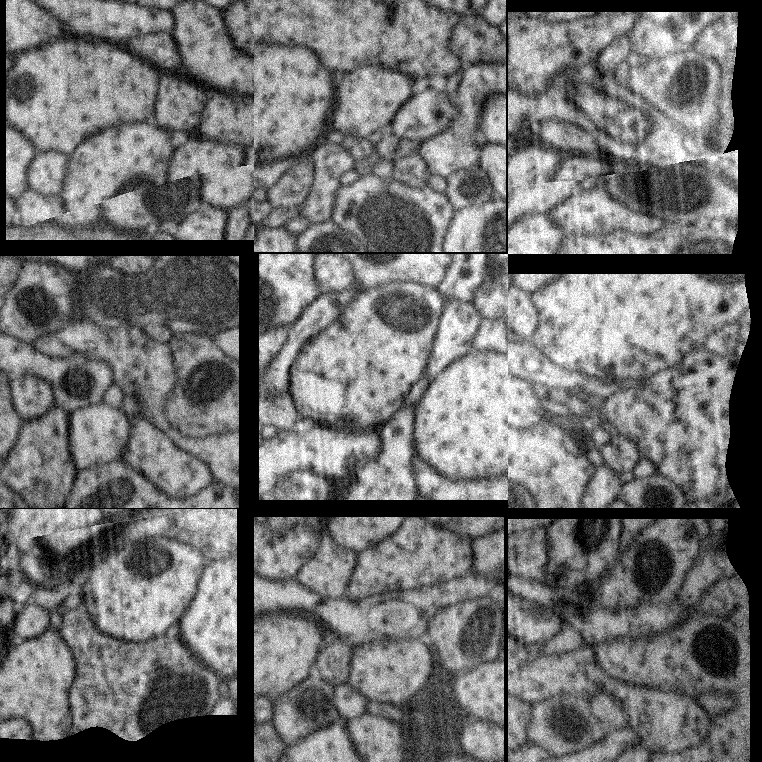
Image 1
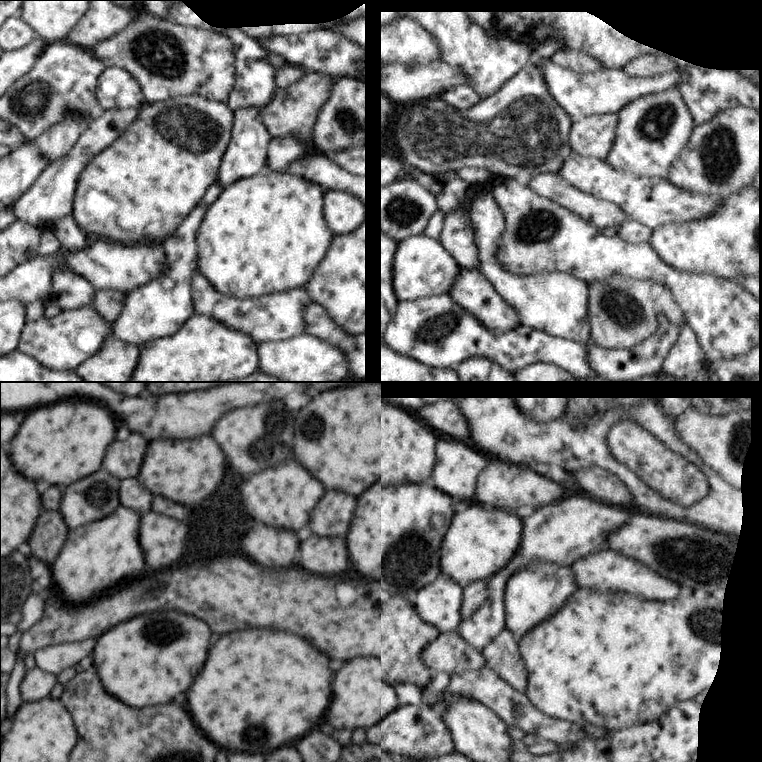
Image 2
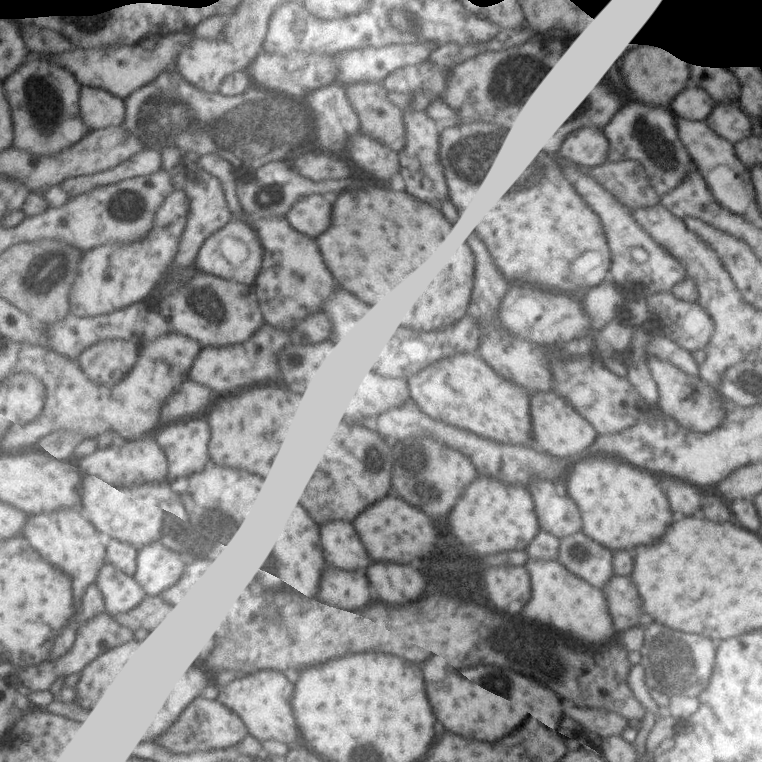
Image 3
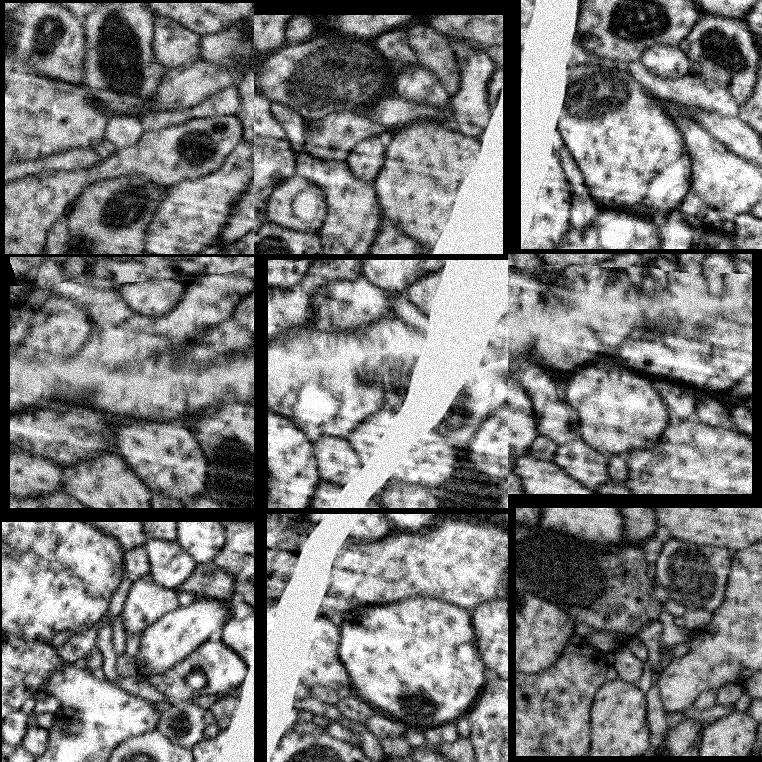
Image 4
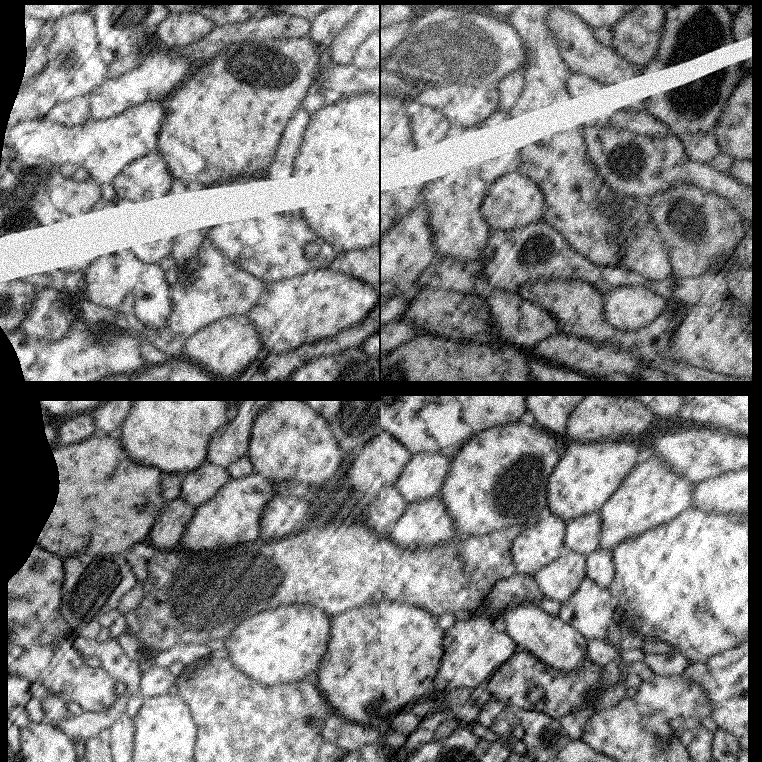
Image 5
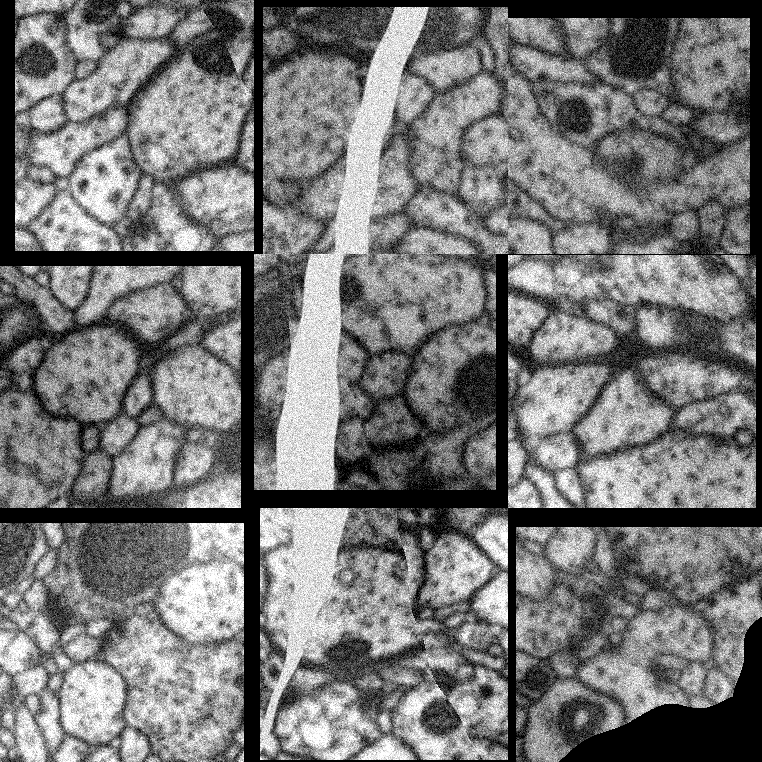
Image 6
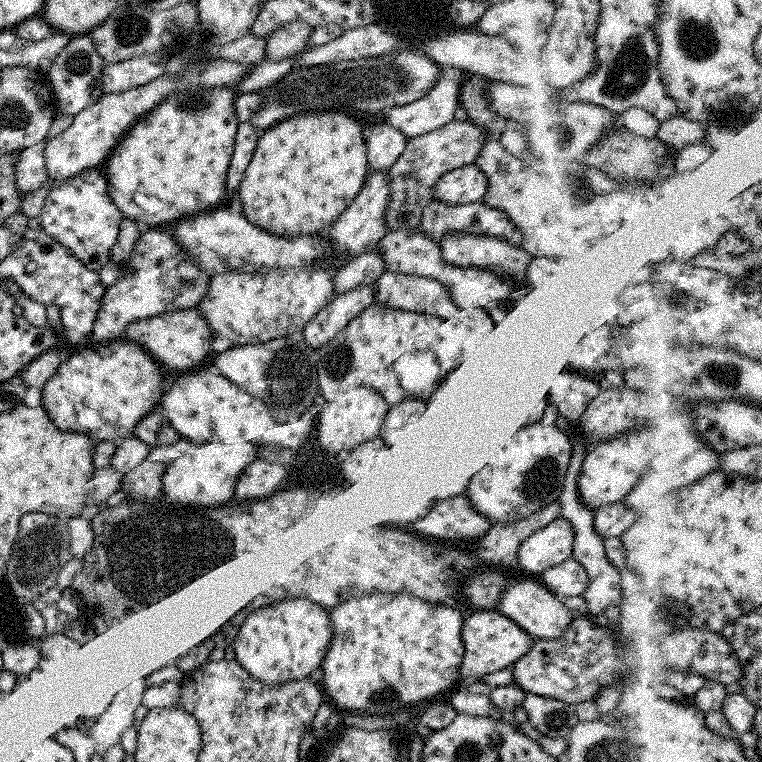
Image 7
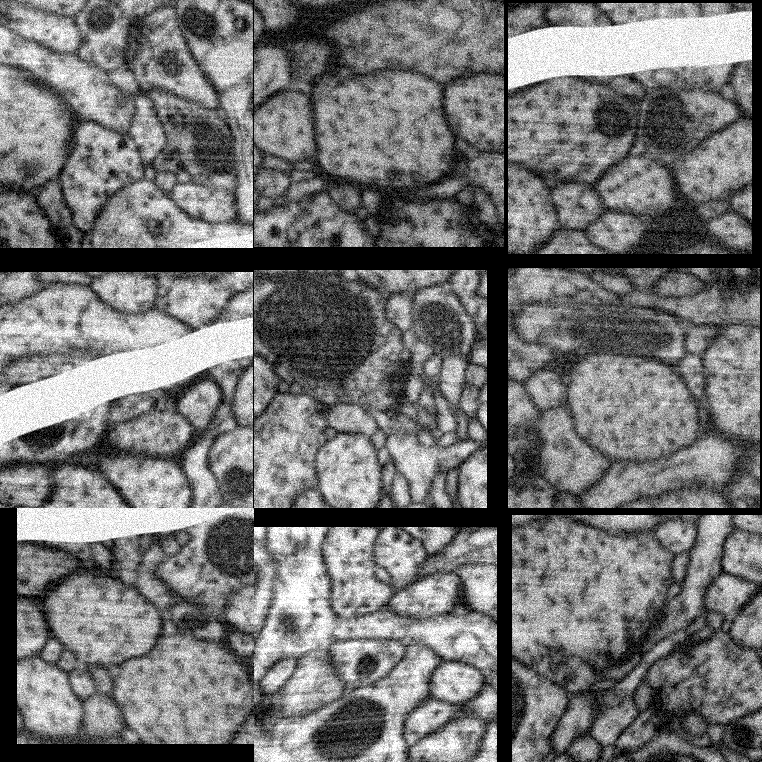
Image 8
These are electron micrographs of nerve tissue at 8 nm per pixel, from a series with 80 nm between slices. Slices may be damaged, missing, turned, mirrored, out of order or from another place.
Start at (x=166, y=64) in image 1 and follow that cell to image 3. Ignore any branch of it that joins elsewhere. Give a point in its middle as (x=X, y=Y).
(x=190, y=400)

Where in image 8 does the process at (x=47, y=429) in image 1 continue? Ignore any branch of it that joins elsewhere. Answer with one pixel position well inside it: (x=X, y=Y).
(x=299, y=622)

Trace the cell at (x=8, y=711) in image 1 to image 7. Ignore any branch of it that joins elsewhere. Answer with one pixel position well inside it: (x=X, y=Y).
(x=169, y=743)

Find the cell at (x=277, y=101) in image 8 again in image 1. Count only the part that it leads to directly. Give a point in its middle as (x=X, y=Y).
(x=366, y=101)

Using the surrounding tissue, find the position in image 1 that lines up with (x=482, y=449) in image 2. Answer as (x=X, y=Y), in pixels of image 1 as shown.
(x=204, y=78)

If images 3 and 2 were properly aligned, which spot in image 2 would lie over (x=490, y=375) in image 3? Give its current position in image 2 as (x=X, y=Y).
(x=180, y=330)

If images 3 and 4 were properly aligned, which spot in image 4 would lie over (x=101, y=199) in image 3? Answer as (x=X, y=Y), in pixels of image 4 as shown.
(x=177, y=141)

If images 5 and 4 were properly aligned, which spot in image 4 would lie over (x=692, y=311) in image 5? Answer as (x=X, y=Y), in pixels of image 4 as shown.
(x=87, y=290)

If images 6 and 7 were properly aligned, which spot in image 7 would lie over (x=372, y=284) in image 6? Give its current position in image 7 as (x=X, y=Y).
(x=359, y=359)

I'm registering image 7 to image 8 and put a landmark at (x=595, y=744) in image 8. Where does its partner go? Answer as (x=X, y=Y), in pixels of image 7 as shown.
(x=702, y=687)

